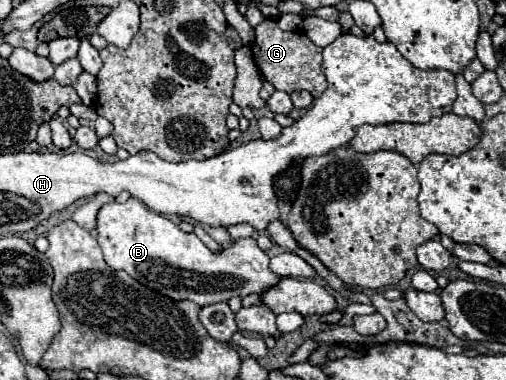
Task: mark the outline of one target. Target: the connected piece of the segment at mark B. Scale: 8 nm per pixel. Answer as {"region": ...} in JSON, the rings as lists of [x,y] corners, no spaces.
{"region":[[[137,198],[123,204],[105,204],[97,214],[97,232],[105,262],[113,270],[125,270],[147,288],[173,300],[191,300],[201,308],[227,302],[233,296],[261,294],[279,282],[279,276],[269,270],[269,256],[257,246],[255,238],[235,240],[223,248],[223,254],[213,254],[195,234],[183,232]]]}

